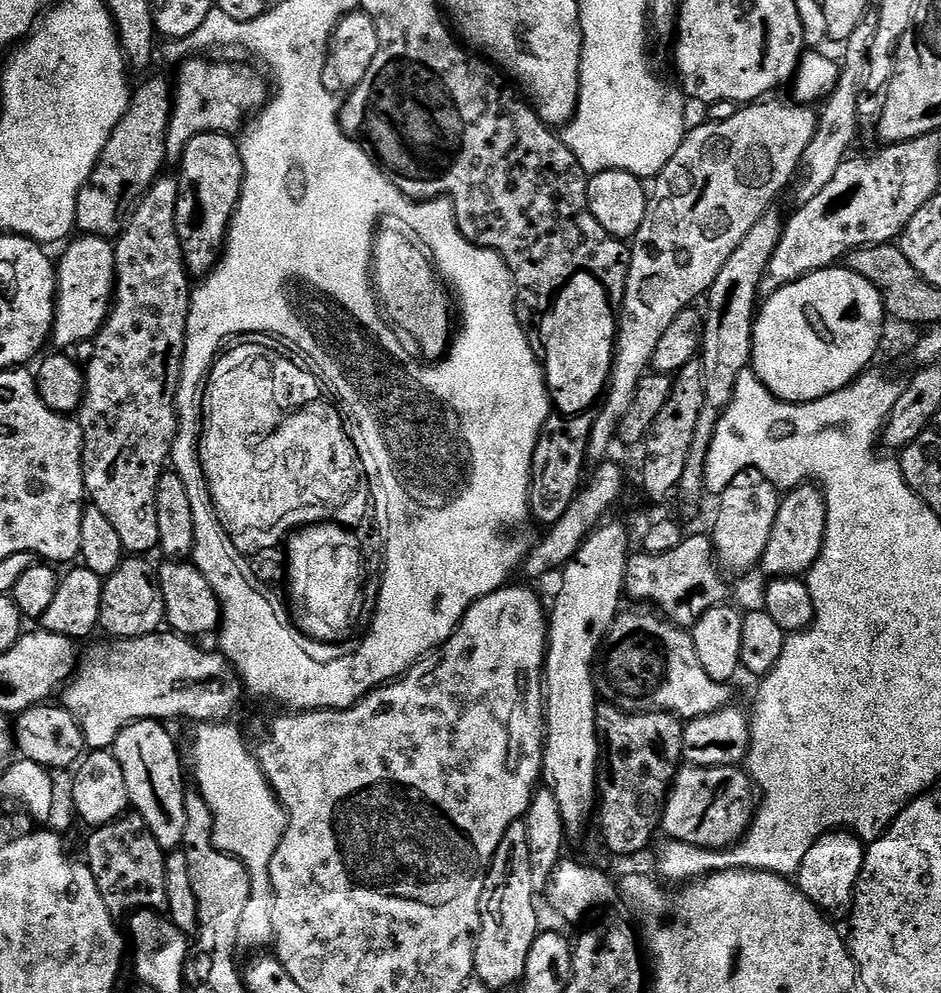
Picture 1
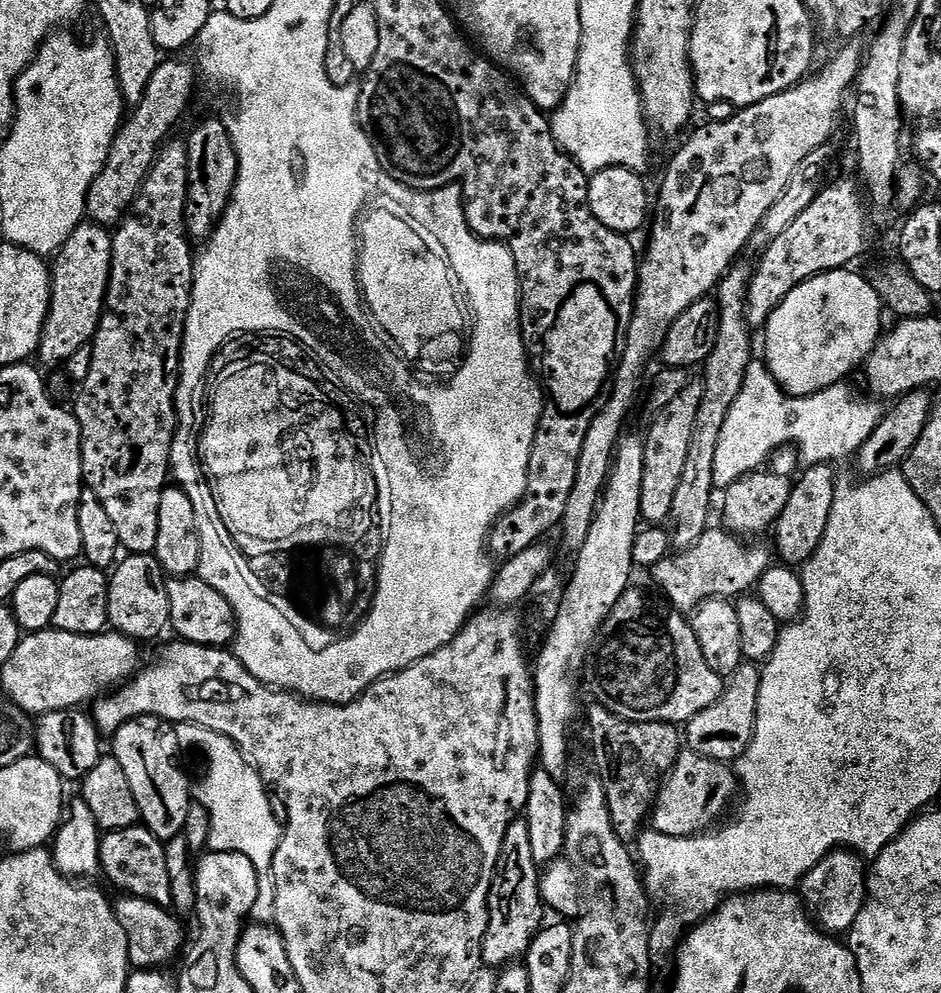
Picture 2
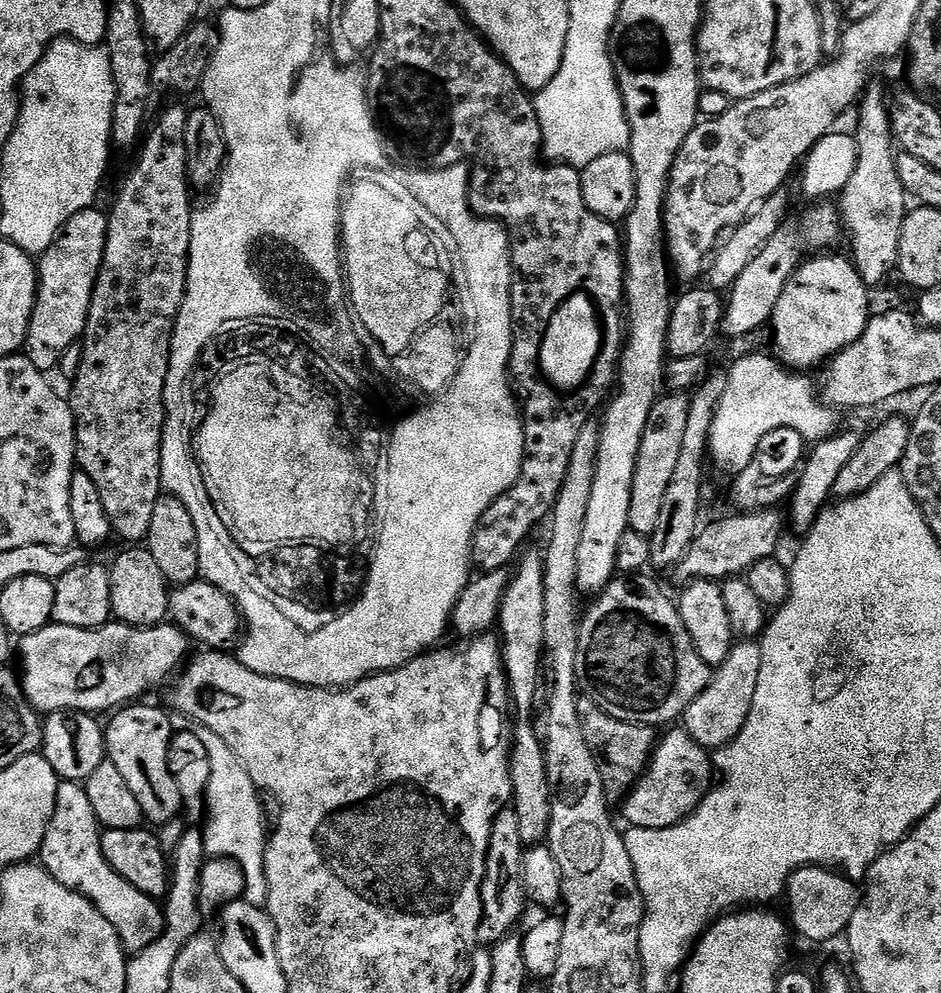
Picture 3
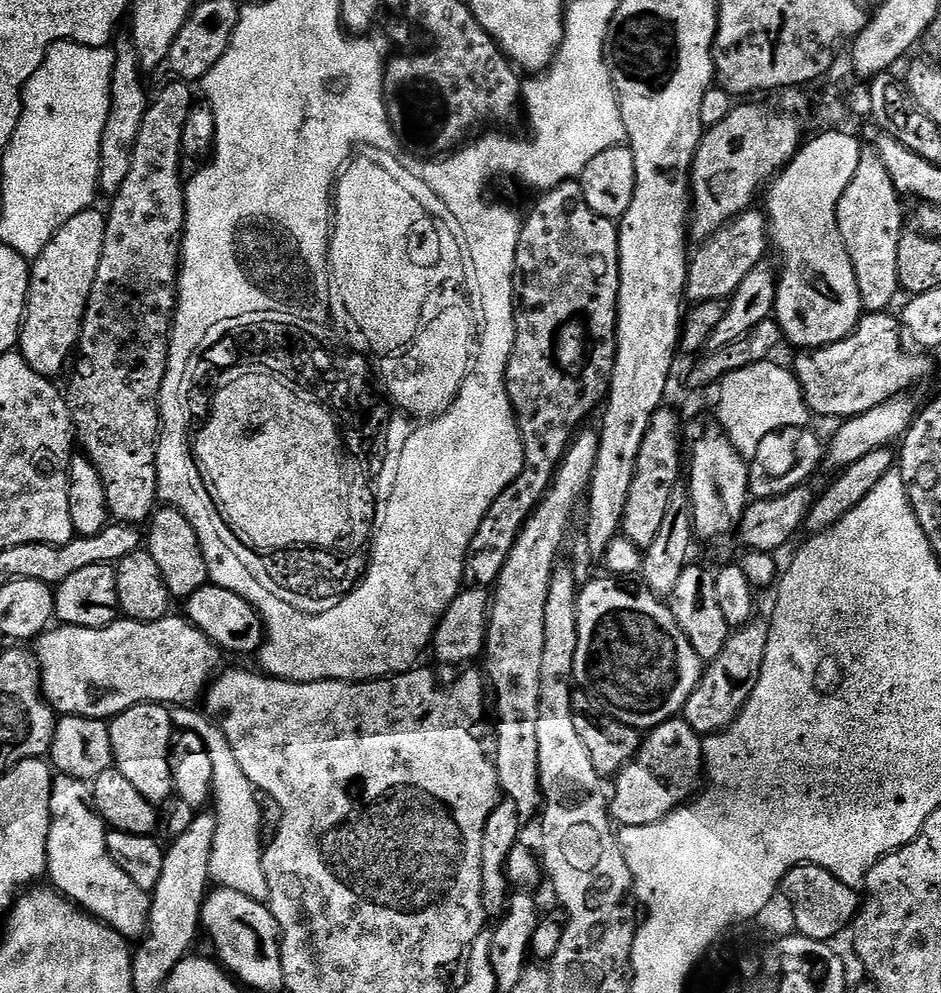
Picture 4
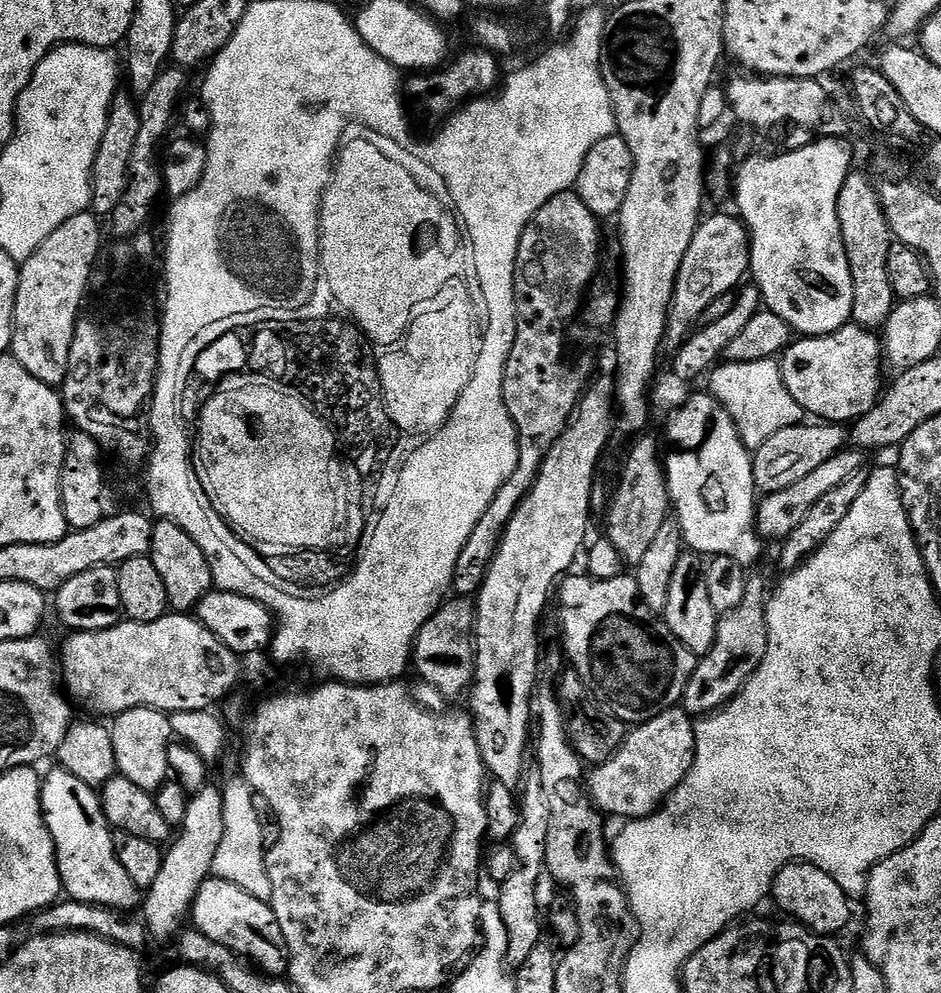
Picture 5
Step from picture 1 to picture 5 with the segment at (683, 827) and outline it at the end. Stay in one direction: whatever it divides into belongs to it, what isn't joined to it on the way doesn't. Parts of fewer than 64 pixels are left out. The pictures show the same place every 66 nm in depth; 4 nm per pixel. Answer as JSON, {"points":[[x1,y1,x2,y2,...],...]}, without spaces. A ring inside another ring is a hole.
{"points":[[683,707,667,708,645,724,635,725,625,735,616,753,587,773,588,793,601,813,621,816,624,822,642,820,652,815,675,792,686,774,690,774,695,753,693,717]]}

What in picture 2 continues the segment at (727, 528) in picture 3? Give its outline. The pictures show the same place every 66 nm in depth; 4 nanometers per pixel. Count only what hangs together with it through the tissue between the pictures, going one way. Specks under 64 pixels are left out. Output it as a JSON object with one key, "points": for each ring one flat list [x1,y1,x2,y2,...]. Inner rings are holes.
{"points":[[709,526,689,548,656,562,650,568,650,574,653,582,664,591,663,599,677,612,688,614,711,596,739,598,751,593,757,580,773,563,774,556,760,544,743,544,740,540,743,539,739,535,723,527]]}

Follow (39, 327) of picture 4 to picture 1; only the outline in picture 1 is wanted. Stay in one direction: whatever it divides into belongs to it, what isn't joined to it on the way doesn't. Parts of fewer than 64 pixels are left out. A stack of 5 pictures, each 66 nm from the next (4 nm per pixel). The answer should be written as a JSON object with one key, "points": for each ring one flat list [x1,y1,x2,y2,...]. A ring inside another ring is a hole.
{"points":[[80,234,68,246,56,270,56,320,50,337,60,350,71,349,100,333,116,291,116,250,112,240]]}

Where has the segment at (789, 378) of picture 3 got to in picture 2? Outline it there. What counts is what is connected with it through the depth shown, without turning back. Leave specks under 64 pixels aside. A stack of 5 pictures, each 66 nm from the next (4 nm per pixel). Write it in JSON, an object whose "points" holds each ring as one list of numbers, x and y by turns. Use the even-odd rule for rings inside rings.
{"points":[[753,359,752,363,744,371,742,388,738,390,738,398,734,398,734,404,730,406,730,412,726,414,726,420,722,422,722,432,718,434,718,450,714,453,714,485,717,489,728,488,740,476,747,472,755,472,760,464,775,448,783,444,793,444,800,451,805,465,827,464,855,457,860,447,870,438,874,426,878,426,882,415,875,399,867,395,859,396,852,388,847,388,847,383,841,382,825,388,823,392,810,393,808,396,789,396,768,370,767,363,763,359]]}

